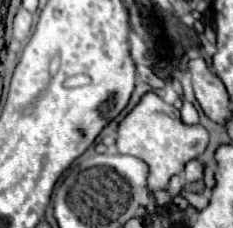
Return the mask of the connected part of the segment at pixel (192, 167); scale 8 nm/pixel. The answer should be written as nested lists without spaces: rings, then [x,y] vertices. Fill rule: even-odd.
[[[190,160],[184,170],[182,170],[182,176],[186,178],[186,182],[196,182],[202,178],[202,164],[198,160]]]

